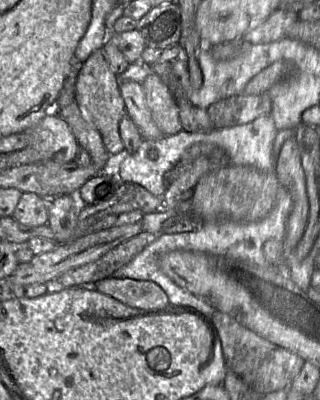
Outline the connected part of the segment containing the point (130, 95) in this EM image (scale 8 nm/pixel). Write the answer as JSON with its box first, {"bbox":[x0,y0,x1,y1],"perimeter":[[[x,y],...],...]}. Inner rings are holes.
{"bbox":[119,81,165,140],"perimeter":[[[120,81],[119,90],[125,103],[126,113],[139,128],[144,139],[158,140],[165,135],[153,121],[147,106],[145,93],[141,83]]]}

